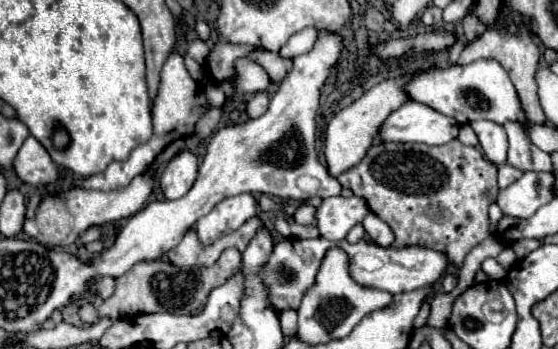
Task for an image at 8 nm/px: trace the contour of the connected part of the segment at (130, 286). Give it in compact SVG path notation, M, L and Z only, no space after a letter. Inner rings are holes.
M225 249L221 257L217 259L215 265L203 267L203 269L191 269L191 267L175 267L169 261L141 261L135 263L125 275L115 279L115 291L109 299L105 299L97 307L99 319L111 317L131 317L131 315L141 315L141 313L199 313L203 305L207 303L207 293L211 289L219 287L231 273L237 273L243 267L241 253L237 249Z

